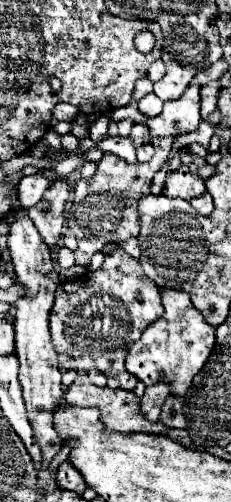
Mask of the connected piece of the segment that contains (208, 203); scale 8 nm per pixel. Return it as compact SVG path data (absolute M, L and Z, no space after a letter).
M204 193L202 197L192 199L192 201L190 201L190 205L192 205L200 215L210 215L210 213L212 213L212 209L214 209L214 205L212 205L212 197L210 197L208 193Z

